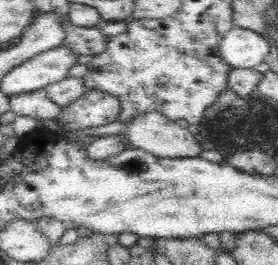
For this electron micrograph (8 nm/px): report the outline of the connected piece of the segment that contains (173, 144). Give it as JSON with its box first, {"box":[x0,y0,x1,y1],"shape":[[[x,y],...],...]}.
{"box":[123,111,202,158],"shape":[[[158,111],[137,114],[136,118],[130,120],[128,126],[124,127],[123,132],[134,149],[144,150],[157,158],[196,158],[202,151],[194,135]]]}

